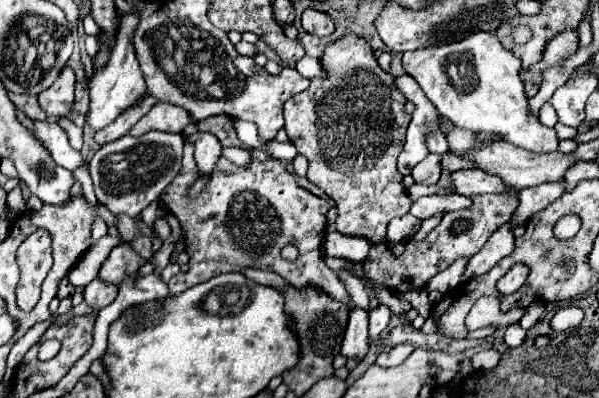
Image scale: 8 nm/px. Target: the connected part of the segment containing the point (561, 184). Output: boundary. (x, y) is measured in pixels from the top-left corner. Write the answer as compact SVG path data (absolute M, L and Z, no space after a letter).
M565 179L551 181L551 183L541 183L541 185L523 189L519 193L519 207L517 207L515 215L511 217L513 227L525 225L525 221L529 221L529 217L533 213L539 213L541 209L545 209L547 205L551 205L563 193L565 193Z

